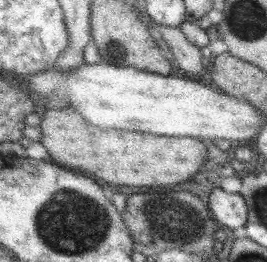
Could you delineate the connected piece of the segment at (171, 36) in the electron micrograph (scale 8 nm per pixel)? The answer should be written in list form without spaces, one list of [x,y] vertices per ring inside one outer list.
[[[153,22],[157,25],[157,28],[153,28],[152,32],[168,43],[170,50],[176,56],[179,66],[188,73],[194,73],[194,76],[205,76],[207,69],[206,65],[204,65],[202,48],[194,45],[182,28],[168,27]]]

